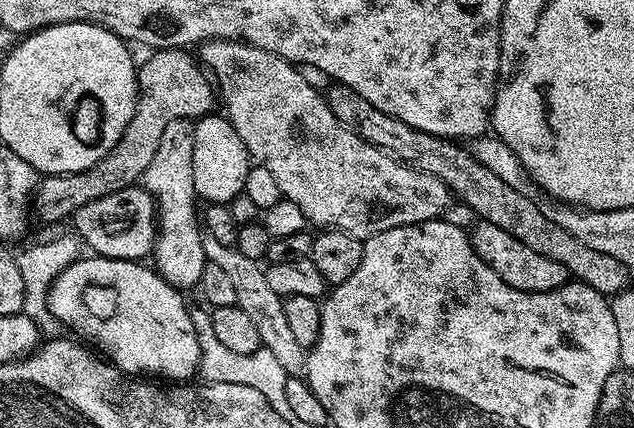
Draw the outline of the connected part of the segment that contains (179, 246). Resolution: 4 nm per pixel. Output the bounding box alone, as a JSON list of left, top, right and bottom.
[143,119,207,291]

